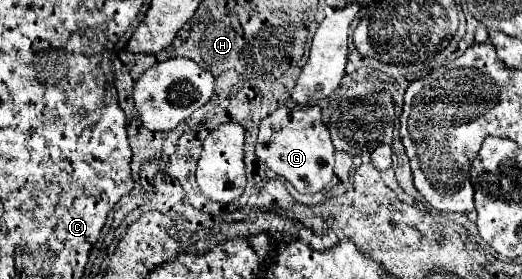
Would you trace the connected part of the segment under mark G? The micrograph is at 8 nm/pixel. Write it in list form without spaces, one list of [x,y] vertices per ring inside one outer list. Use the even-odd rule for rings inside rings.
[[[318,105],[302,109],[280,107],[260,121],[260,133],[254,145],[256,157],[274,173],[288,179],[298,193],[318,193],[334,175],[334,145],[320,115],[322,111]]]

